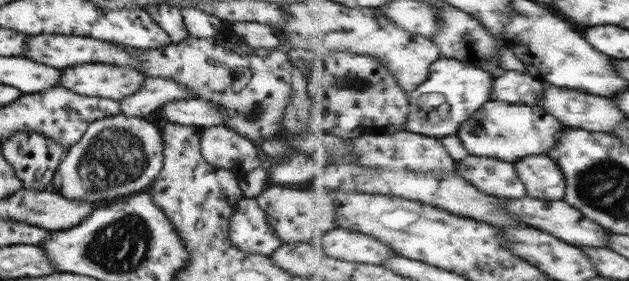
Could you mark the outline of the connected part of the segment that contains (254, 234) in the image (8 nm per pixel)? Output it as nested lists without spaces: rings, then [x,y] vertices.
[[[247,197],[236,202],[234,212],[228,219],[228,239],[234,247],[246,254],[268,257],[281,246],[255,200]]]

